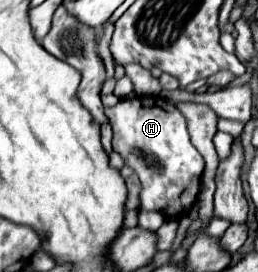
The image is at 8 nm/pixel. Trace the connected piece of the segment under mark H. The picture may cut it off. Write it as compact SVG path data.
M145 95L123 99L115 107L105 109L105 115L113 127L113 151L121 155L125 165L131 167L141 181L139 209L159 211L167 219L185 215L197 201L205 163L189 139L179 109L163 97Z

